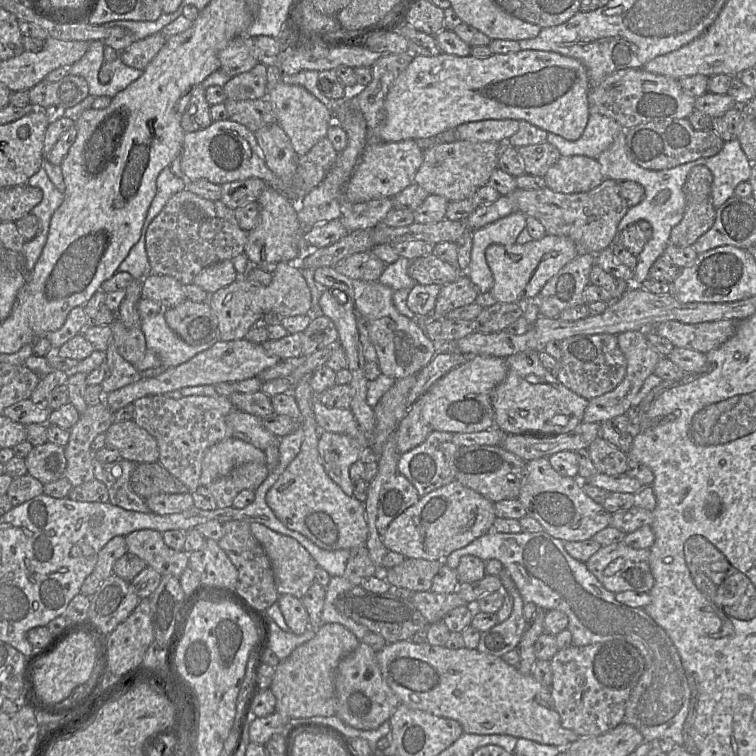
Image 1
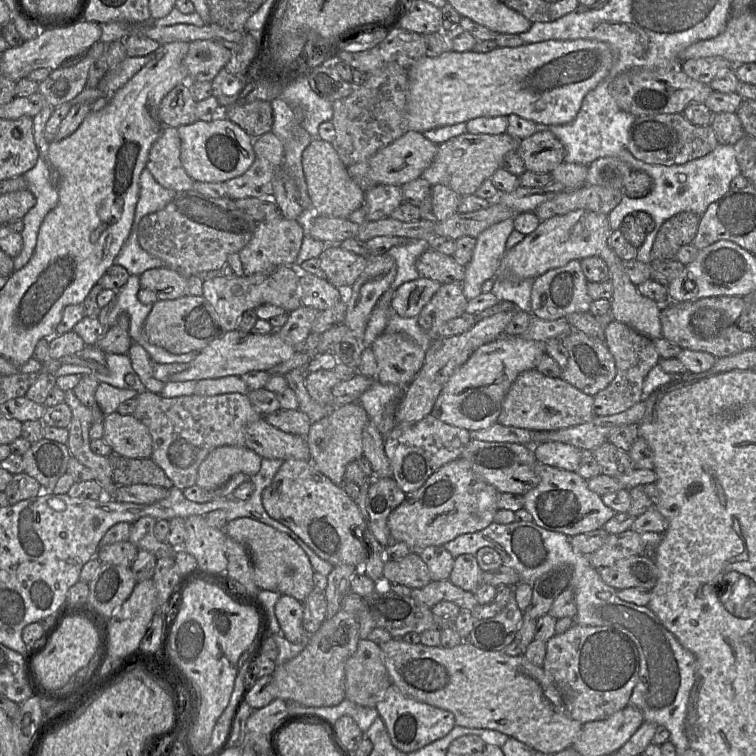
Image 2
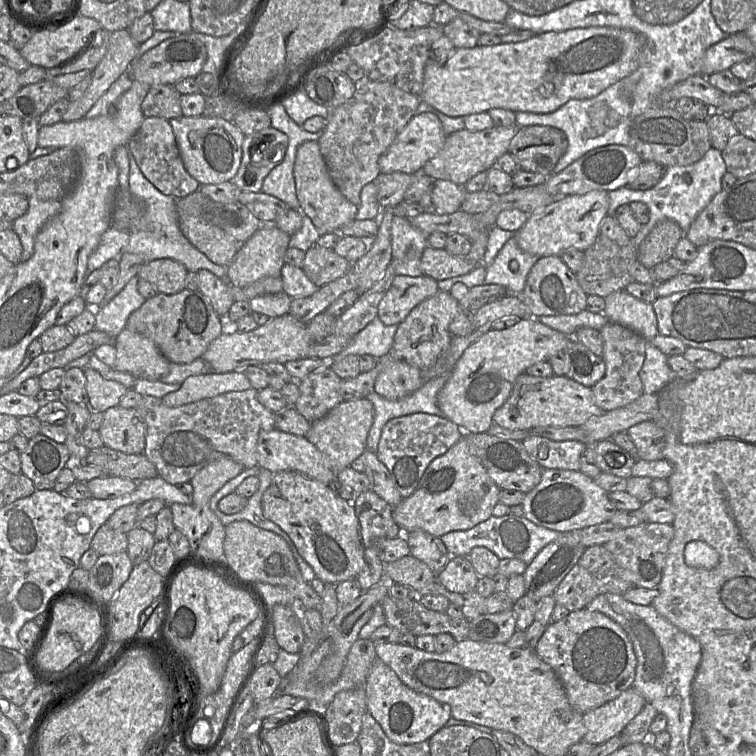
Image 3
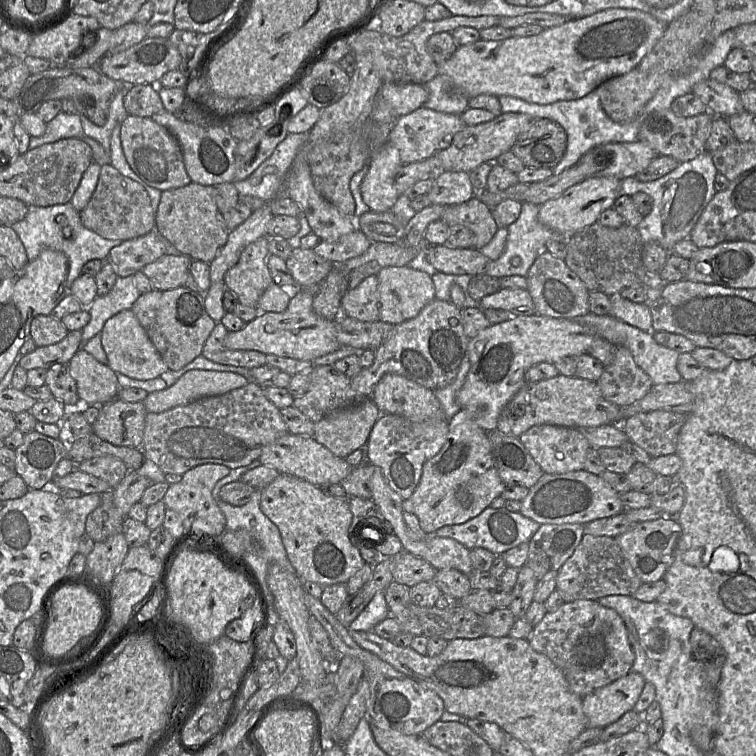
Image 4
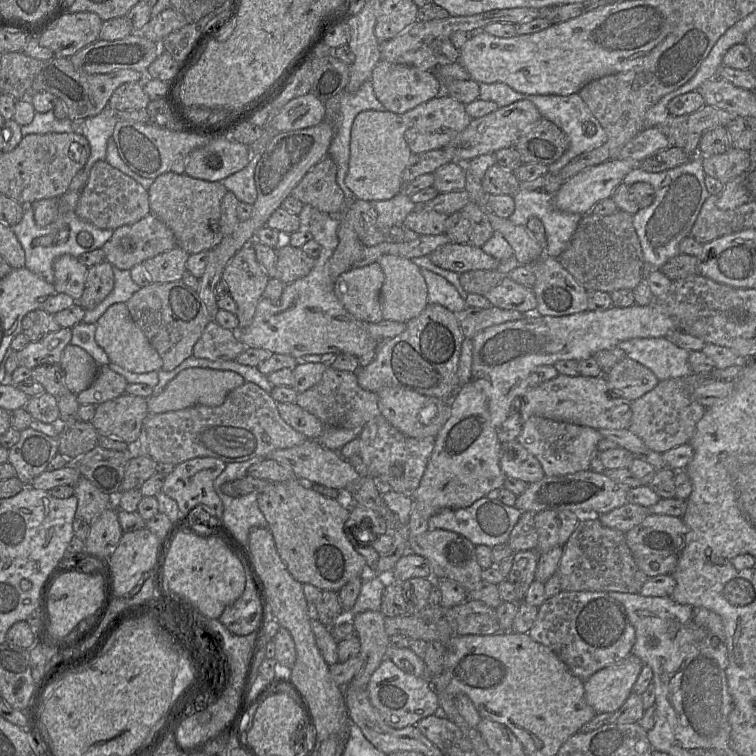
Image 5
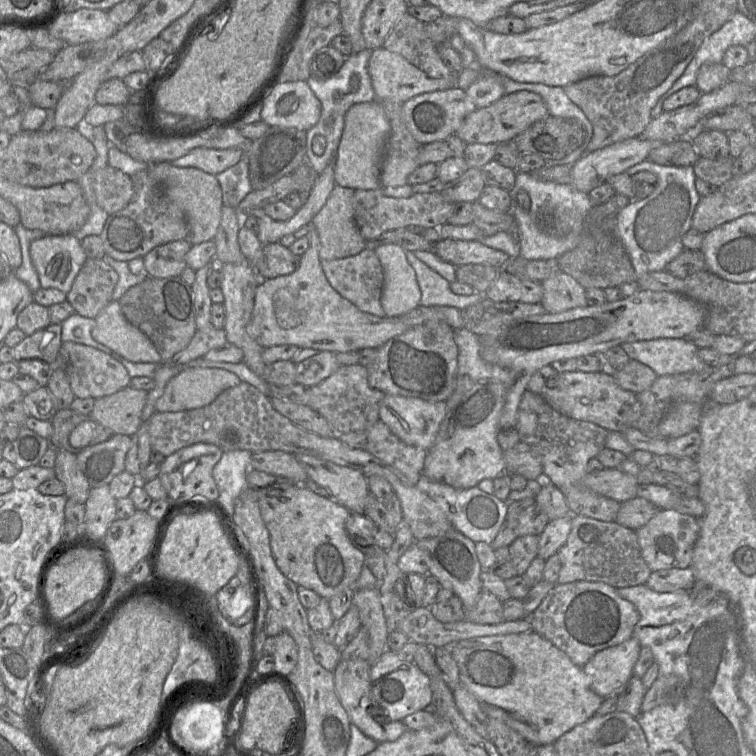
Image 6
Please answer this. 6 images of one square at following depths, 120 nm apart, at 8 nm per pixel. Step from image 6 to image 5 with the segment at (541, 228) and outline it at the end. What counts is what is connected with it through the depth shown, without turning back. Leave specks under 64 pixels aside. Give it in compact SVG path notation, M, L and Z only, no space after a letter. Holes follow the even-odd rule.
M519 190L513 196L515 210L508 219L515 225L527 227L529 218L537 217L546 233L544 256L559 258L583 216L558 210L554 205L554 195L543 191Z

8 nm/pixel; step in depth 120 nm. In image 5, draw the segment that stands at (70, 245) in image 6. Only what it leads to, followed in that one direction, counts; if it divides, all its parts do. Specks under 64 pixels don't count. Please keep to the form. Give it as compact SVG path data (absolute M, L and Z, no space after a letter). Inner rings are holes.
M62 255L53 262L53 285L56 292L71 296L76 302L81 297L88 267L79 258Z

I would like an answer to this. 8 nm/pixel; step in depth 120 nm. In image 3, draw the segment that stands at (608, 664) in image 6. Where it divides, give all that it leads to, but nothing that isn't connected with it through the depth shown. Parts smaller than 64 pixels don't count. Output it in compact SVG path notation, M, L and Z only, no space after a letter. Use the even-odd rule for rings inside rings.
M632 686L617 698L584 713L586 733L582 741L596 746L620 735L645 704L642 694Z

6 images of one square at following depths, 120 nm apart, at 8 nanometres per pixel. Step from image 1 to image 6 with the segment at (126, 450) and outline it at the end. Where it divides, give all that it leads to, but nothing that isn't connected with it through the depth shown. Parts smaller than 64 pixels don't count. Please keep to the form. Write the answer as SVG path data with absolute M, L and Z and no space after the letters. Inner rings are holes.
M130 385L114 394L95 399L91 419L114 434L132 436L141 425L148 391Z

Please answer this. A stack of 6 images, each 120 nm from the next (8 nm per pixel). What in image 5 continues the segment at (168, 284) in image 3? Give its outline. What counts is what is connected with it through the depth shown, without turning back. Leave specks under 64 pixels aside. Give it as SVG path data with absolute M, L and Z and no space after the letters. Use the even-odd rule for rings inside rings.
M176 246L145 260L142 264L151 282L165 283L182 280L189 253Z

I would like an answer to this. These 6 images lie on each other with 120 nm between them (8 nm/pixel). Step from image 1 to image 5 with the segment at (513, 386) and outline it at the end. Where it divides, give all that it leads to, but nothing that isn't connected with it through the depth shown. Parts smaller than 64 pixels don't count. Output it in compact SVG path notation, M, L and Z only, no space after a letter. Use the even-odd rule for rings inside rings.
M558 374L537 387L529 388L520 399L513 403L506 425L497 429L497 438L500 443L515 441L521 433L524 422L533 415L597 430L618 430L628 429L632 411L631 401L611 396L604 375L586 377Z

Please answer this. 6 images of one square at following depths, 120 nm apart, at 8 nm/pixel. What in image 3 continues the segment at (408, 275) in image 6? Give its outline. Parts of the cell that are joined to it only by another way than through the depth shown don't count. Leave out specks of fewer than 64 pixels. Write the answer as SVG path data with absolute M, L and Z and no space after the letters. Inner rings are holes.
M396 275L378 306L377 317L385 325L398 325L424 300L439 292L438 281L422 275Z

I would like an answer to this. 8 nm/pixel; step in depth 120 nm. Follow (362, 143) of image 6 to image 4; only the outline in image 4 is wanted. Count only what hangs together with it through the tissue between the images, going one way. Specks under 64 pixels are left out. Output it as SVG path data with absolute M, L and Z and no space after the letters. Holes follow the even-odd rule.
M389 142L371 158L360 185L362 199L371 210L385 212L392 209L399 197L395 177L402 166L398 149Z

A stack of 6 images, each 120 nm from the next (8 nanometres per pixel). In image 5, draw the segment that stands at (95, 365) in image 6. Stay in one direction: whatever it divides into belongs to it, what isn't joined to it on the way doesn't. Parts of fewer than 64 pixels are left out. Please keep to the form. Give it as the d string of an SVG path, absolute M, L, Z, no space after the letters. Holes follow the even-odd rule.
M109 365L98 366L97 374L91 385L76 395L80 405L98 405L125 393L127 380L113 371Z

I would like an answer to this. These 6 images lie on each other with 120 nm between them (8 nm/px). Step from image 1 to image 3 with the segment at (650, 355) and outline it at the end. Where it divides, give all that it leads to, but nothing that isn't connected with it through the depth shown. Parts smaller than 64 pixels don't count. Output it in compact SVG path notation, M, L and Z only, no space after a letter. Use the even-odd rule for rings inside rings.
M608 322L600 333L603 339L602 358L606 370L603 378L591 389L594 403L603 411L611 411L634 402L644 394L639 373L645 360L648 340L630 328L613 322Z

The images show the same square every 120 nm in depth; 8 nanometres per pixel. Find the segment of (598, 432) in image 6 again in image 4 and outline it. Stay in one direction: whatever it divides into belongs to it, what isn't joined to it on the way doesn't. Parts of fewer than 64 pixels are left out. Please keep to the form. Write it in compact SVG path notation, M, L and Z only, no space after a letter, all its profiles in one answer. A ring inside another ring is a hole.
M549 424L535 425L518 439L544 473L584 470L591 445L580 429Z

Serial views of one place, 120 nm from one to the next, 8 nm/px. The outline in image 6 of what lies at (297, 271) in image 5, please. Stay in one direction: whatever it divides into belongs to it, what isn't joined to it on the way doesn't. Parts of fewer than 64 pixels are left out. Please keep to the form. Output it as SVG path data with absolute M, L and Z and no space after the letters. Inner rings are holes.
M279 242L268 243L263 245L261 258L254 268L260 279L288 275L298 269L300 257Z

